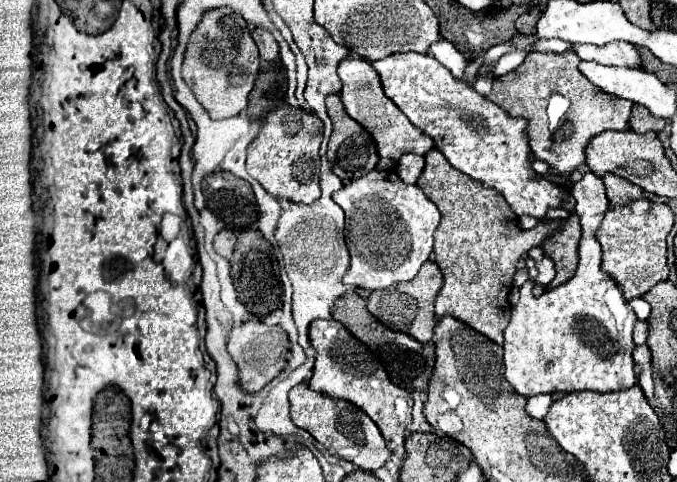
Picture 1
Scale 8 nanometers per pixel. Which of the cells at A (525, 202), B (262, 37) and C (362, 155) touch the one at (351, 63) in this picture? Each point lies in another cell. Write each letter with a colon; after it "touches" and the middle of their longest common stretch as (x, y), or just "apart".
A: touches (398, 108)
B: apart
C: touches (360, 125)

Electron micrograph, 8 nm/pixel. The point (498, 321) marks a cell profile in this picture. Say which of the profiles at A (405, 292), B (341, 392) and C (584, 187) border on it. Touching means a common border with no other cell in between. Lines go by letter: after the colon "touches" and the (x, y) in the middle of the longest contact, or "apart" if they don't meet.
A: touches (441, 287)
B: apart
C: touches (506, 326)

